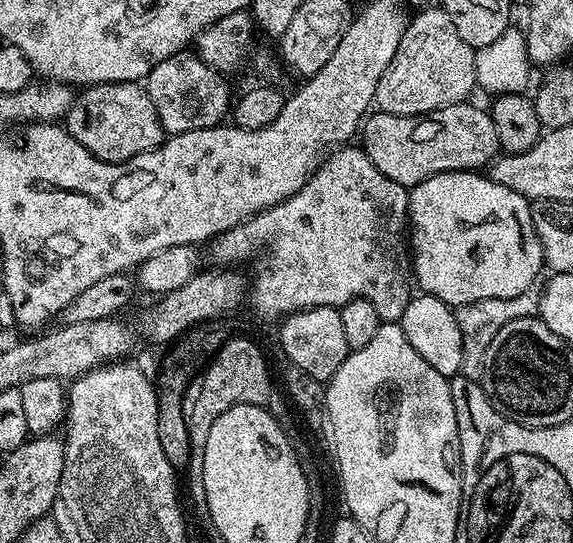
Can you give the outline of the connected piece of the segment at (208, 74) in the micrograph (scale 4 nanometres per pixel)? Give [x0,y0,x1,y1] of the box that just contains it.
[144,52,232,135]

